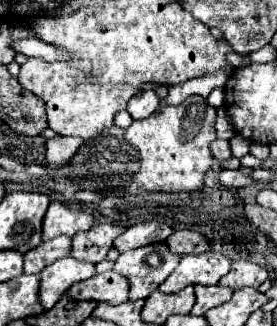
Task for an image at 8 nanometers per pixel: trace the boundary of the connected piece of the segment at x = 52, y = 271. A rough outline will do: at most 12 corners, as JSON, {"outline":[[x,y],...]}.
{"outline":[[57,259],[41,271],[39,297],[51,309],[77,281],[95,275],[95,265]]}

